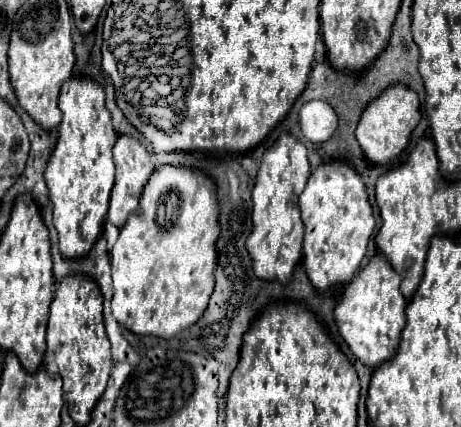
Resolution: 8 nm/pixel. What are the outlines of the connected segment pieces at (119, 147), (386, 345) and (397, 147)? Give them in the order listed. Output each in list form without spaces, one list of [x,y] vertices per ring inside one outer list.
[[[119,135],[115,147],[113,147],[113,161],[115,161],[115,185],[111,191],[111,201],[109,201],[109,211],[107,211],[107,221],[113,223],[115,227],[123,227],[125,221],[129,219],[129,215],[133,215],[139,209],[139,197],[141,197],[141,189],[145,185],[145,181],[149,179],[149,175],[153,173],[155,165],[149,161],[147,149],[129,135]]]
[[[377,253],[345,285],[343,299],[335,307],[335,321],[341,337],[349,345],[351,353],[371,369],[387,361],[395,353],[395,347],[399,345],[399,335],[405,327],[405,305],[407,305],[407,299],[403,297],[399,285],[401,277],[397,275],[397,271],[391,267],[391,263],[383,253]]]
[[[401,83],[387,87],[377,99],[373,99],[365,107],[355,135],[357,135],[357,141],[359,141],[365,157],[371,163],[379,163],[379,165],[389,163],[407,147],[411,131],[417,127],[417,123],[421,119],[419,107],[421,107],[421,103],[419,103],[417,93],[413,89],[409,89],[407,85],[401,85]]]

